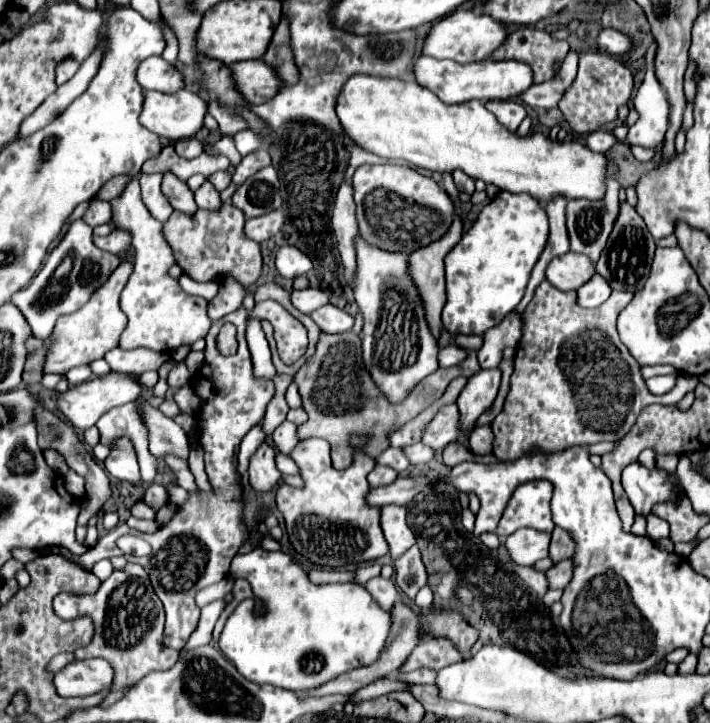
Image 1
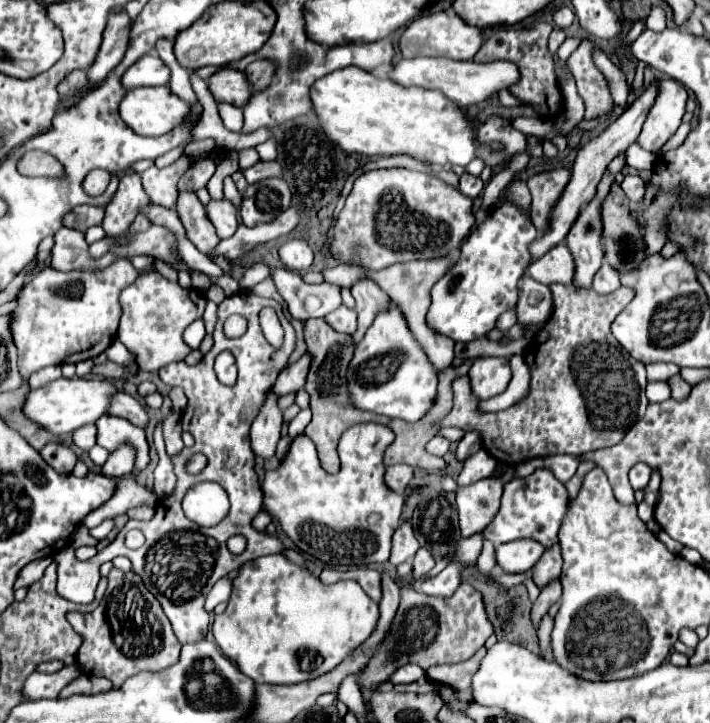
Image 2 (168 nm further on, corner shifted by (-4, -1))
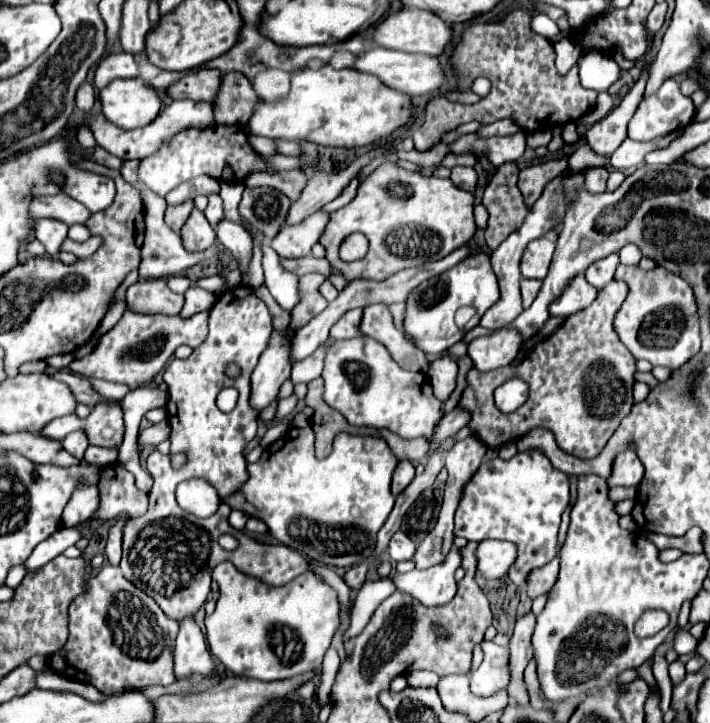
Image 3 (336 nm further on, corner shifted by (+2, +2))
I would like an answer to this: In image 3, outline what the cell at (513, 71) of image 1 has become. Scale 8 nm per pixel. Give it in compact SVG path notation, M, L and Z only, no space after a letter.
M375 46L367 52L361 52L353 64L355 70L367 72L377 76L385 86L409 94L409 96L425 96L441 88L445 80L445 72L439 66L435 56L425 56L425 54L407 54L407 52L397 52L397 50L385 50L381 46Z

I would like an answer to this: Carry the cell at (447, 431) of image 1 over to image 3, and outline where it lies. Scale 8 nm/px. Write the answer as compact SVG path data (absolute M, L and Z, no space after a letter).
M513 378L513 380L503 382L495 390L495 404L501 412L513 412L513 410L517 410L519 406L525 404L527 394L529 394L527 384L519 378Z

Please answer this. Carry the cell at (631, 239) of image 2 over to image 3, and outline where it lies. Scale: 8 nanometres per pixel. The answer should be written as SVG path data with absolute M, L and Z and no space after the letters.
M603 166L585 168L585 190L593 192L593 194L605 192L607 176L609 176L609 172L607 172L607 168L603 168Z

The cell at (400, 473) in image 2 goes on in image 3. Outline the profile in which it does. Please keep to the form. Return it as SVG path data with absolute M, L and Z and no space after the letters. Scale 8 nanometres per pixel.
M401 460L395 468L393 474L393 482L391 482L391 490L395 496L399 496L415 478L415 466L409 460Z

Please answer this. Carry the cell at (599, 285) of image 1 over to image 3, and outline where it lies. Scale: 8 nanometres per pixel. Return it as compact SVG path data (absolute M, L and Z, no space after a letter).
M609 254L607 258L601 258L601 260L593 262L593 264L585 270L585 280L587 280L591 286L595 286L597 290L601 290L609 280L613 280L617 264L619 264L619 256L617 256L617 254Z

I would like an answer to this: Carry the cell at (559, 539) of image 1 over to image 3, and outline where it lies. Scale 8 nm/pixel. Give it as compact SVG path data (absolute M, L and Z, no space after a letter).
M553 558L545 568L537 568L537 572L531 572L527 580L527 596L535 600L537 596L547 594L557 580L557 572L559 572L559 558Z

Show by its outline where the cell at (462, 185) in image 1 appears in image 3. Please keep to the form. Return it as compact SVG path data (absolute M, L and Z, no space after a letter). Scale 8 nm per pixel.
M455 166L455 168L451 168L451 182L461 190L473 192L475 184L477 184L477 172L473 168Z

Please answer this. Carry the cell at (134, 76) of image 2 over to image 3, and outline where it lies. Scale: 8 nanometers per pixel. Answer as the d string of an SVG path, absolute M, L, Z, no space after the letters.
M127 52L107 54L95 68L95 86L101 90L109 80L115 78L135 78L139 76L137 62Z

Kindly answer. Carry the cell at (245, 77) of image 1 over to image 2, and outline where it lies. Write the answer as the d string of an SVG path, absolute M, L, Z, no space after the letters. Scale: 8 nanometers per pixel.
M223 67L215 75L211 75L209 89L215 101L225 101L235 107L247 105L253 97L253 89L251 83L247 83L245 71L231 69L231 67Z

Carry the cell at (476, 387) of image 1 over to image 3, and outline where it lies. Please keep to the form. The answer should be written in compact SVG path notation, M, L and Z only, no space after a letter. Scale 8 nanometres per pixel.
M503 326L489 336L479 336L469 344L469 356L473 366L481 372L489 372L507 366L523 348L523 336L519 330Z

